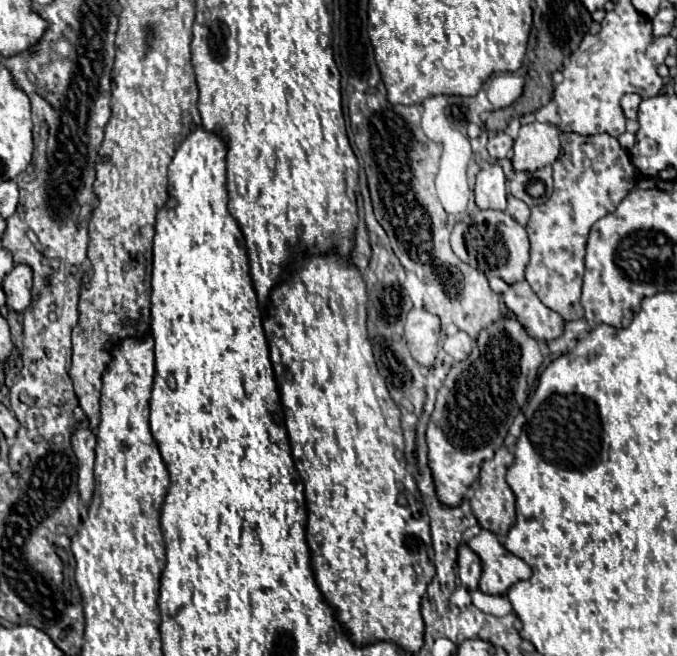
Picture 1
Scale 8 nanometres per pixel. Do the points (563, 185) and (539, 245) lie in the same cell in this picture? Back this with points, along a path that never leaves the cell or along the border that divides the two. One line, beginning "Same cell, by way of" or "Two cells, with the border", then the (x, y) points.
Same cell, by way of (579, 211), (576, 227)

